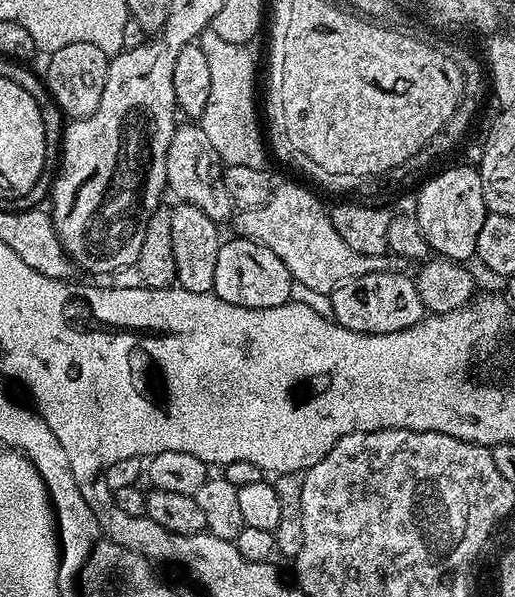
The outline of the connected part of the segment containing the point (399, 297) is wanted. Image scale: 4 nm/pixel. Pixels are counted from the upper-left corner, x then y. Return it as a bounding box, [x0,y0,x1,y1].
[330,271,424,333]

